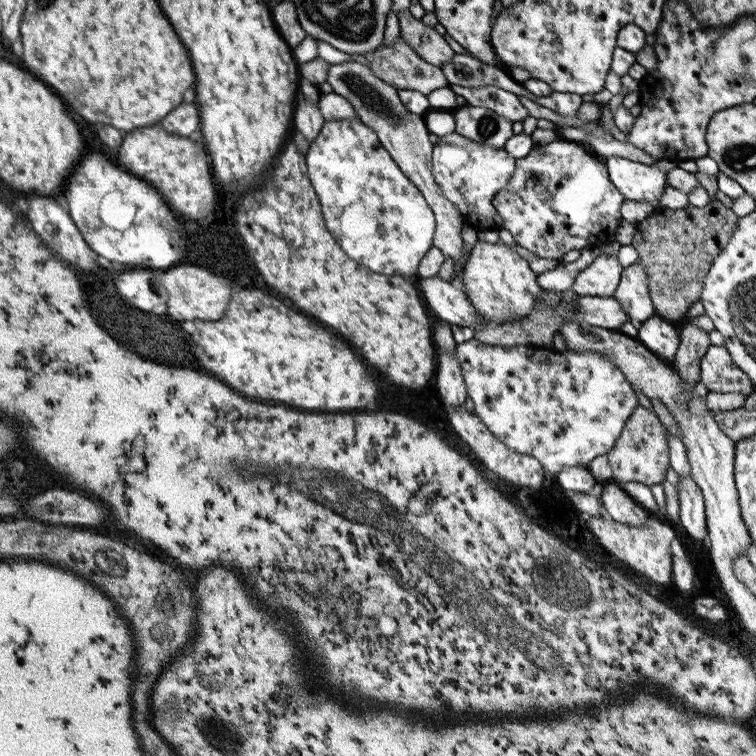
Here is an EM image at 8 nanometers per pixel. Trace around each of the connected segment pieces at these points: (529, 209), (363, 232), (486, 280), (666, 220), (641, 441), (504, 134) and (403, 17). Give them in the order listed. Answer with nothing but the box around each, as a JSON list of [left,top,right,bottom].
[[493,139,625,262],[305,120,437,278],[461,239,544,328],[631,197,738,323],[607,404,671,486],[451,104,514,148],[396,10,455,66]]

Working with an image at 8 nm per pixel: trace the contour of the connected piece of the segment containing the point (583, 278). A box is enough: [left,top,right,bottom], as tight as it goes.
[571,255,623,296]

